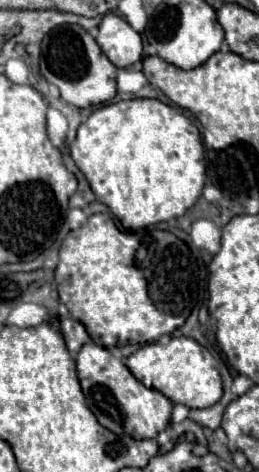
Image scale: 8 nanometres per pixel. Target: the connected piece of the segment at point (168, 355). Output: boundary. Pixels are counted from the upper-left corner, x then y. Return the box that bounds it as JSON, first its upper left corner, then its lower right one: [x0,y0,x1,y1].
[126,337,222,409]

